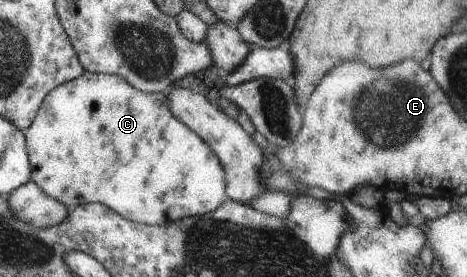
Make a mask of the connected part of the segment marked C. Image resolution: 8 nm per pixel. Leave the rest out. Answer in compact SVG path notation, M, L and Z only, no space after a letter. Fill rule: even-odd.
M82 72L77 78L61 83L51 89L41 101L34 119L24 129L27 158L30 164L30 177L47 196L63 203L68 210L74 206L98 202L105 205L124 219L148 225L160 225L162 221L174 221L188 216L210 215L225 199L225 175L214 152L183 123L180 123L167 108L165 93L148 93L134 89L126 80L114 74Z

